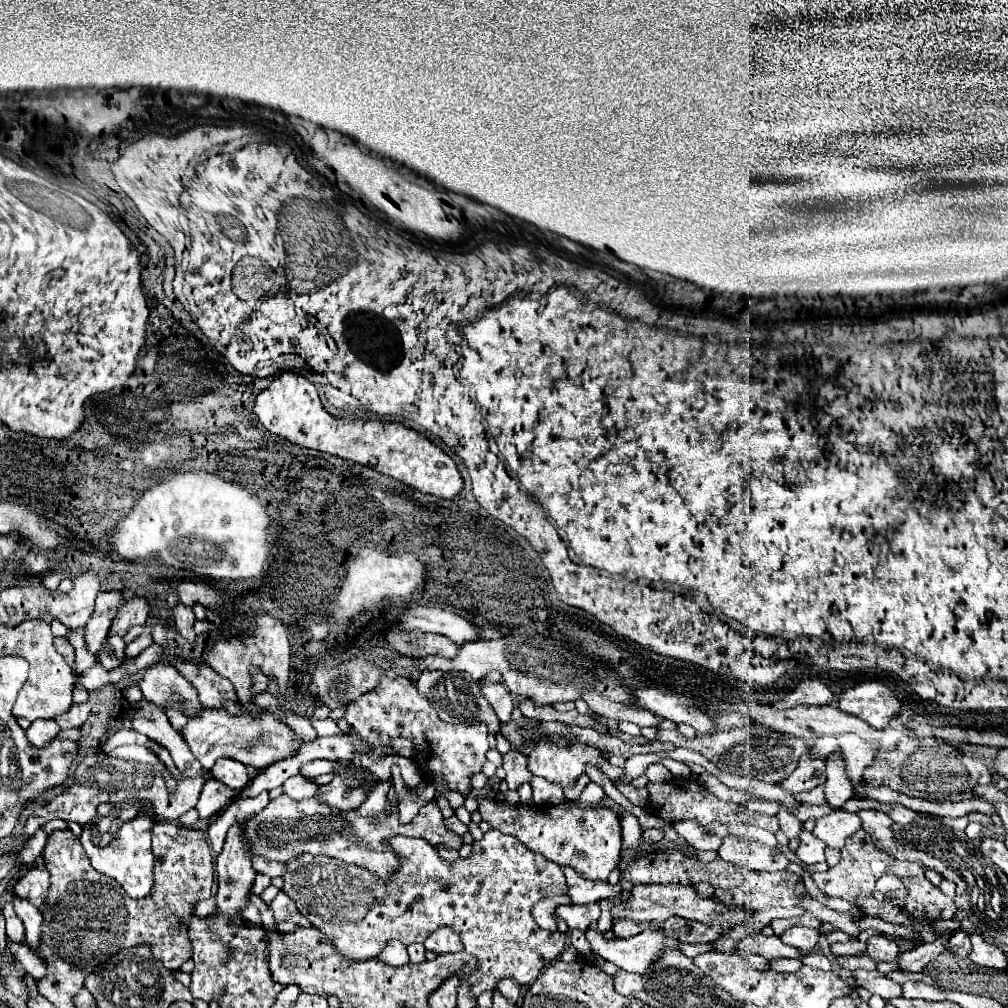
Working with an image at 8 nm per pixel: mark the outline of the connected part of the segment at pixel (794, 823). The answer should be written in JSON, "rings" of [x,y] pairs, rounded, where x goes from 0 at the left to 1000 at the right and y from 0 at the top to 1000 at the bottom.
{"rings":[[[778,802],[772,806],[772,810],[774,810],[774,823],[780,827],[780,831],[782,833],[792,831],[794,821],[796,821],[796,815],[788,808],[784,808],[782,804],[778,804]]]}

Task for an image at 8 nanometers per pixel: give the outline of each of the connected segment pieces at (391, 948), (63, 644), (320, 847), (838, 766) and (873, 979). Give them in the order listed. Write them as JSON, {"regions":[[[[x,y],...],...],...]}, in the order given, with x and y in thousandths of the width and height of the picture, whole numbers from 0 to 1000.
{"regions":[[[[387,933],[381,942],[375,946],[375,952],[385,956],[385,958],[399,958],[399,956],[405,956],[405,944],[403,944],[403,938],[395,933]]],[[[54,632],[56,645],[63,650],[65,657],[73,666],[74,645],[64,632]]],[[[280,788],[274,794],[270,794],[260,806],[256,806],[256,810],[248,813],[242,821],[242,831],[246,833],[250,849],[258,847],[264,849],[266,853],[286,855],[294,851],[298,845],[323,847],[323,849],[333,849],[335,853],[341,853],[345,857],[359,859],[379,871],[389,869],[395,857],[395,849],[389,843],[385,843],[381,835],[383,831],[389,831],[393,827],[421,831],[431,839],[435,837],[442,837],[444,841],[458,839],[458,831],[440,821],[440,812],[431,796],[423,798],[417,804],[417,808],[411,812],[411,815],[397,817],[393,802],[387,808],[377,806],[375,810],[357,812],[351,806],[337,806],[333,802],[325,802],[323,798],[317,798],[313,792],[292,796]]],[[[827,748],[823,750],[823,754],[819,756],[819,778],[817,778],[817,792],[819,792],[819,798],[829,806],[829,804],[835,804],[837,796],[843,794],[845,790],[845,778],[839,770],[839,764],[837,764],[837,752]]],[[[847,962],[845,964],[845,970],[847,970],[847,976],[849,980],[859,980],[863,986],[869,986],[877,992],[883,992],[883,990],[891,990],[895,986],[895,978],[887,972],[883,972],[881,968],[865,962]]]]}

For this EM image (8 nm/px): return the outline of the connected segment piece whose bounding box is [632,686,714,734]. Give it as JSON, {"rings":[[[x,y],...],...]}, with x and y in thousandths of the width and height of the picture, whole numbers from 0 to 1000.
{"rings":[[[643,681],[643,683],[629,683],[629,692],[635,700],[645,702],[649,708],[663,712],[671,718],[685,718],[690,726],[698,728],[704,726],[708,722],[708,718],[704,716],[702,710],[698,710],[692,702],[687,700],[687,696],[681,690],[669,688],[665,685],[655,685],[651,681]]]}

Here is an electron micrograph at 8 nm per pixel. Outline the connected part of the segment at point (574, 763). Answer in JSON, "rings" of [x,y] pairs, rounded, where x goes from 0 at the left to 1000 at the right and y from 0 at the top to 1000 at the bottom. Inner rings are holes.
{"rings":[[[538,730],[530,740],[528,740],[528,746],[524,748],[524,764],[530,768],[530,770],[538,770],[542,772],[544,776],[550,776],[558,782],[567,782],[571,778],[571,774],[581,768],[581,760],[587,758],[591,760],[595,766],[599,766],[601,772],[605,774],[611,774],[619,768],[619,762],[609,762],[603,754],[599,754],[597,750],[597,744],[589,742],[589,740],[583,740],[583,738],[575,738],[575,736],[562,736],[562,738],[554,738],[550,736],[548,732],[542,732]]]}

